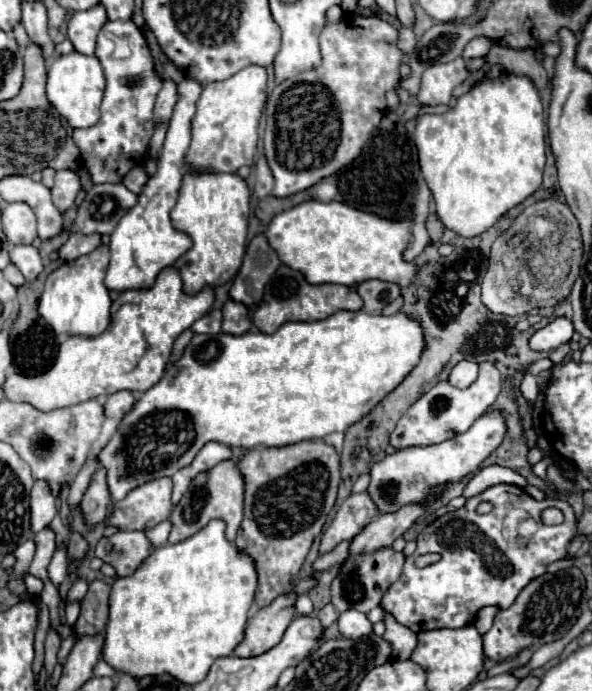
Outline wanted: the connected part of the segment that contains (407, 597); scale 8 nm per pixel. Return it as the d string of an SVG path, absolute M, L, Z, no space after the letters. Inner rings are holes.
M492 486L486 492L468 498L462 508L440 516L424 528L424 532L418 536L416 552L406 558L402 576L388 588L380 606L382 610L392 612L400 624L414 632L434 628L462 628L470 624L478 610L488 604L508 608L530 580L546 572L546 566L550 562L564 558L566 546L576 534L574 528L576 516L566 500L546 498L544 502L538 502L518 486ZM482 500L488 500L494 506L494 510L486 516L476 514L476 506ZM548 506L560 508L564 514L564 522L560 526L540 526L542 530L530 538L526 548L510 548L502 536L502 520L506 512L510 508L524 508L536 518L538 524L542 524L540 514ZM426 552L440 554L440 562L418 570L414 566L414 560Z

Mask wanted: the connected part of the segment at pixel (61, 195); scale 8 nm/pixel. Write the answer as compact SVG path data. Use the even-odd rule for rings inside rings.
M58 170L56 184L52 188L52 200L54 200L56 208L60 212L66 212L74 204L80 188L82 188L82 184L74 170Z

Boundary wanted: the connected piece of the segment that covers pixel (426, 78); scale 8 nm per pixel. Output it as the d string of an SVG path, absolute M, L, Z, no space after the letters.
M452 60L448 64L436 64L426 68L422 74L422 84L418 92L420 104L428 106L438 106L438 104L448 104L452 98L452 90L462 84L468 78L468 70L464 66L464 60Z

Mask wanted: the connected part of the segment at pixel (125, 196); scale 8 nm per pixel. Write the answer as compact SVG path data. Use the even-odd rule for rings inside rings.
M96 184L86 192L78 208L78 230L82 234L112 234L118 220L138 202L124 184Z

